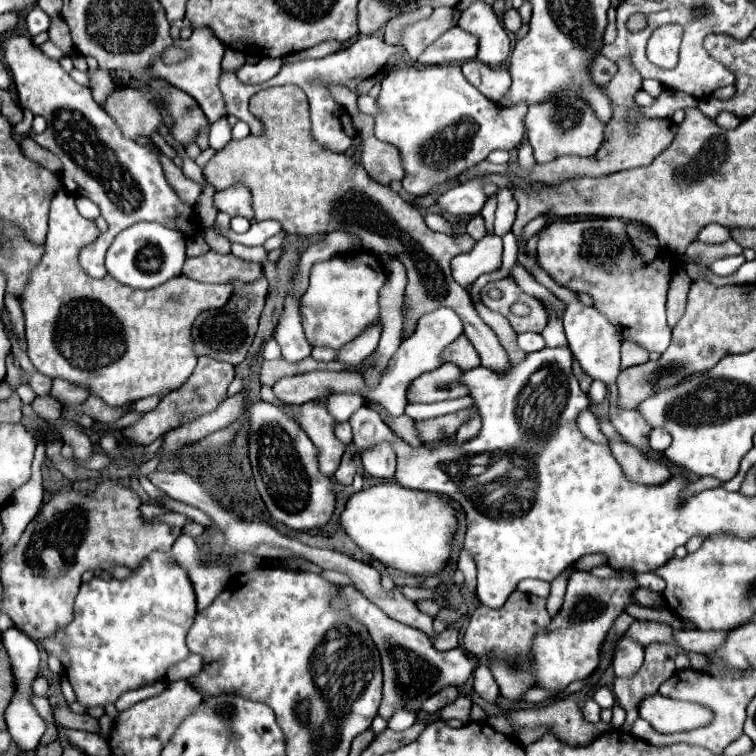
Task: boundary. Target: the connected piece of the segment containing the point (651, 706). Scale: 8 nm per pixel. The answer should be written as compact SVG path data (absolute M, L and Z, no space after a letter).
M649 694L639 702L639 716L661 734L693 730L713 720L713 712L707 706L665 698L661 694Z

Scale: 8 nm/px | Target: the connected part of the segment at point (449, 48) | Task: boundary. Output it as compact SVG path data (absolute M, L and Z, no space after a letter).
M451 28L441 34L425 52L417 58L417 64L451 64L451 62L465 62L475 58L477 54L477 40L463 32L461 28Z

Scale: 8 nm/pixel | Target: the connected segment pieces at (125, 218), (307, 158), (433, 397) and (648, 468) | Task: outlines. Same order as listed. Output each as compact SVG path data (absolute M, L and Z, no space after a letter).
M9 36L1 44L1 50L5 64L11 70L19 104L49 122L47 130L33 136L33 140L63 162L63 188L73 196L93 200L101 208L101 216L107 220L107 232L103 232L95 242L87 244L79 256L79 266L91 278L101 278L107 274L103 264L105 252L117 232L125 230L129 224L159 222L185 234L195 234L199 230L197 222L191 220L193 208L185 206L167 184L157 154L147 146L139 146L133 140L123 138L115 120L107 116L105 110L93 100L87 86L77 84L57 60L45 56L25 36Z
M267 88L251 98L249 112L263 124L263 134L231 140L203 166L203 176L215 190L225 190L231 184L247 186L253 198L255 220L277 220L287 234L349 232L361 238L365 250L397 256L407 268L409 280L405 292L405 332L413 332L423 314L447 306L463 320L465 336L479 352L483 366L493 370L505 370L509 366L507 352L495 332L479 318L467 290L451 276L451 258L467 252L475 244L469 234L453 238L429 230L419 208L407 204L389 186L369 180L365 168L347 154L327 150L315 142L311 136L309 106L301 88Z
M445 362L441 368L433 372L421 374L417 380L413 380L409 388L409 402L439 402L439 400L451 400L469 396L469 388L463 386L461 380L461 368L453 362Z
M609 440L609 448L617 462L621 464L623 472L629 476L629 480L639 484L661 484L661 480L667 480L671 476L669 468L651 456L645 456L639 448L627 444L627 442L613 442Z

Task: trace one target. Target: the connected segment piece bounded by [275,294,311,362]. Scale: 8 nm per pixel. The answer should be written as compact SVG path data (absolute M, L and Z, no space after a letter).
M291 294L285 298L285 310L275 328L275 340L281 346L283 358L289 362L299 362L311 354L311 346L299 320L299 302Z

